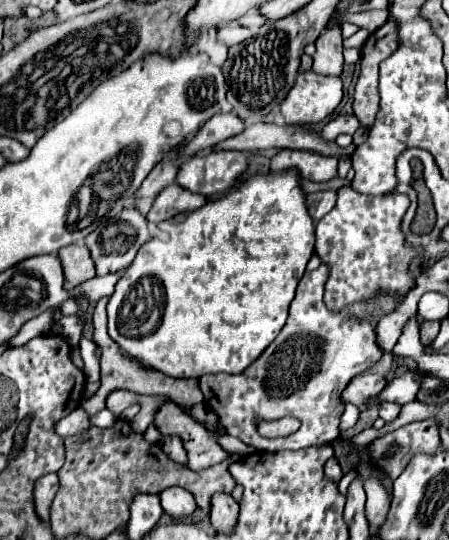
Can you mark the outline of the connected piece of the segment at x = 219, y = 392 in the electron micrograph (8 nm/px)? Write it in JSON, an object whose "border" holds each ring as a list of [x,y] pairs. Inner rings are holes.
{"border":[[[325,265],[303,275],[279,337],[249,369],[239,375],[203,375],[199,379],[205,403],[219,415],[225,431],[257,451],[295,451],[337,439],[343,413],[341,391],[355,375],[367,371],[381,359],[373,329],[379,317],[395,311],[403,297],[379,295],[369,303],[353,305],[349,313],[329,313],[323,303],[327,277],[329,269]],[[281,417],[295,417],[301,421],[301,427],[277,439],[265,439],[257,433],[255,419],[269,421]]]}

